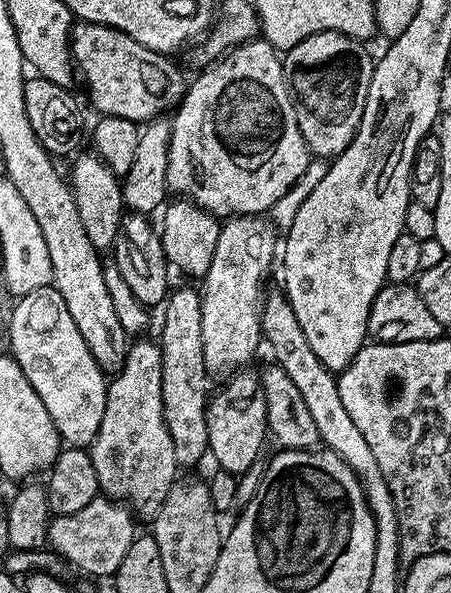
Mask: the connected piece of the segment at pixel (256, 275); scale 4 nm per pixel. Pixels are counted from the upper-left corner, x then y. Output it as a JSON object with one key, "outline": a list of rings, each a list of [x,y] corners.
{"outline":[[[257,215],[228,218],[222,224],[214,258],[200,290],[204,365],[210,376],[226,376],[240,370],[262,344],[263,281],[277,257],[279,239],[275,236],[272,224]]]}

